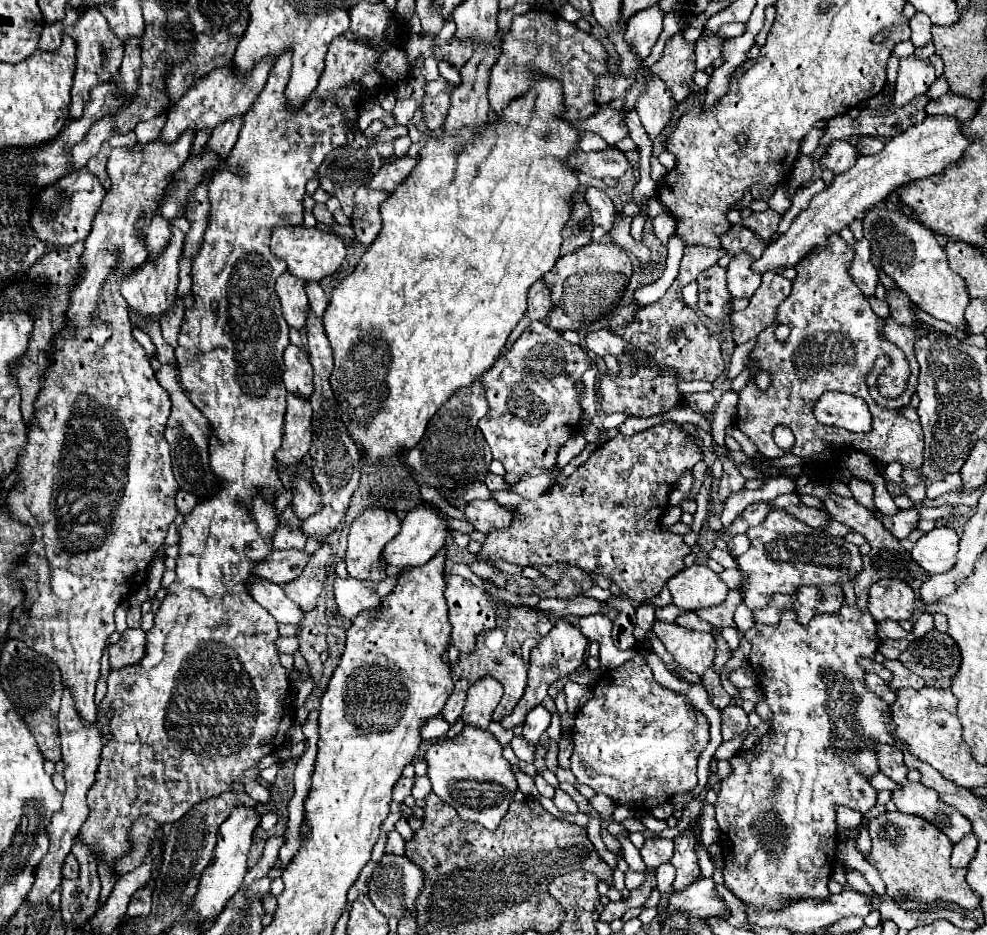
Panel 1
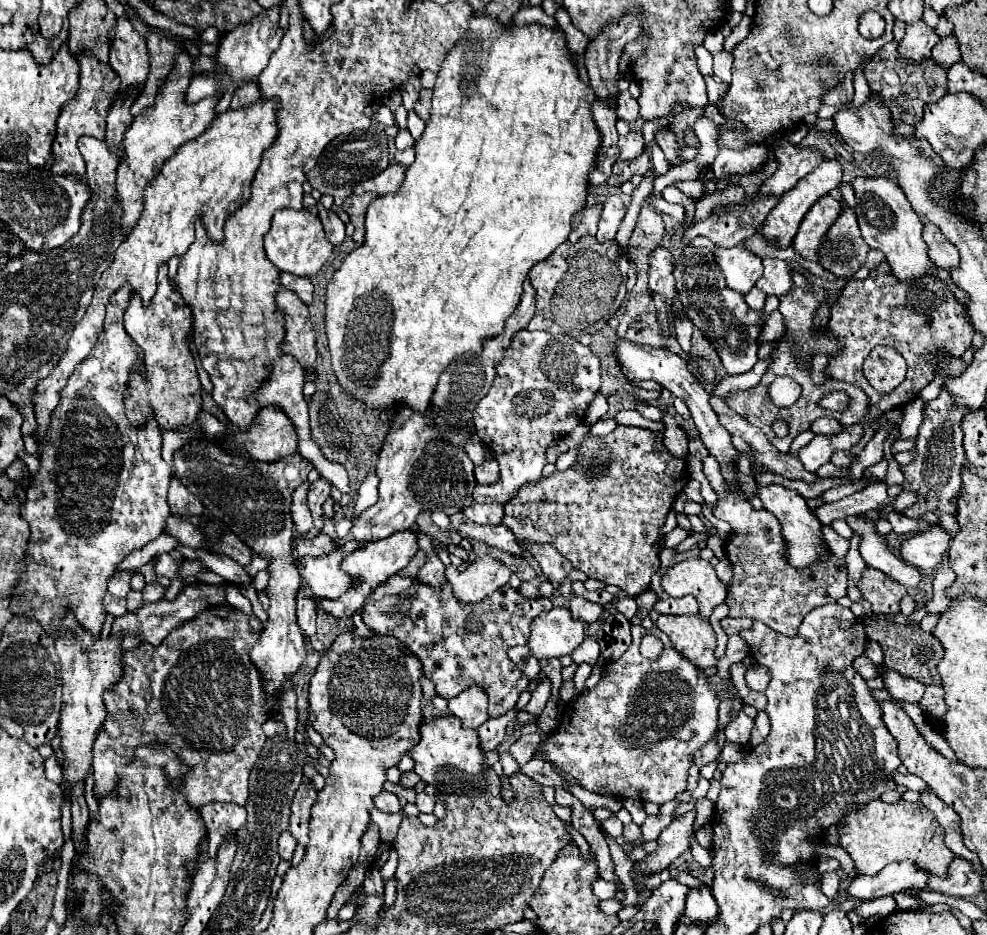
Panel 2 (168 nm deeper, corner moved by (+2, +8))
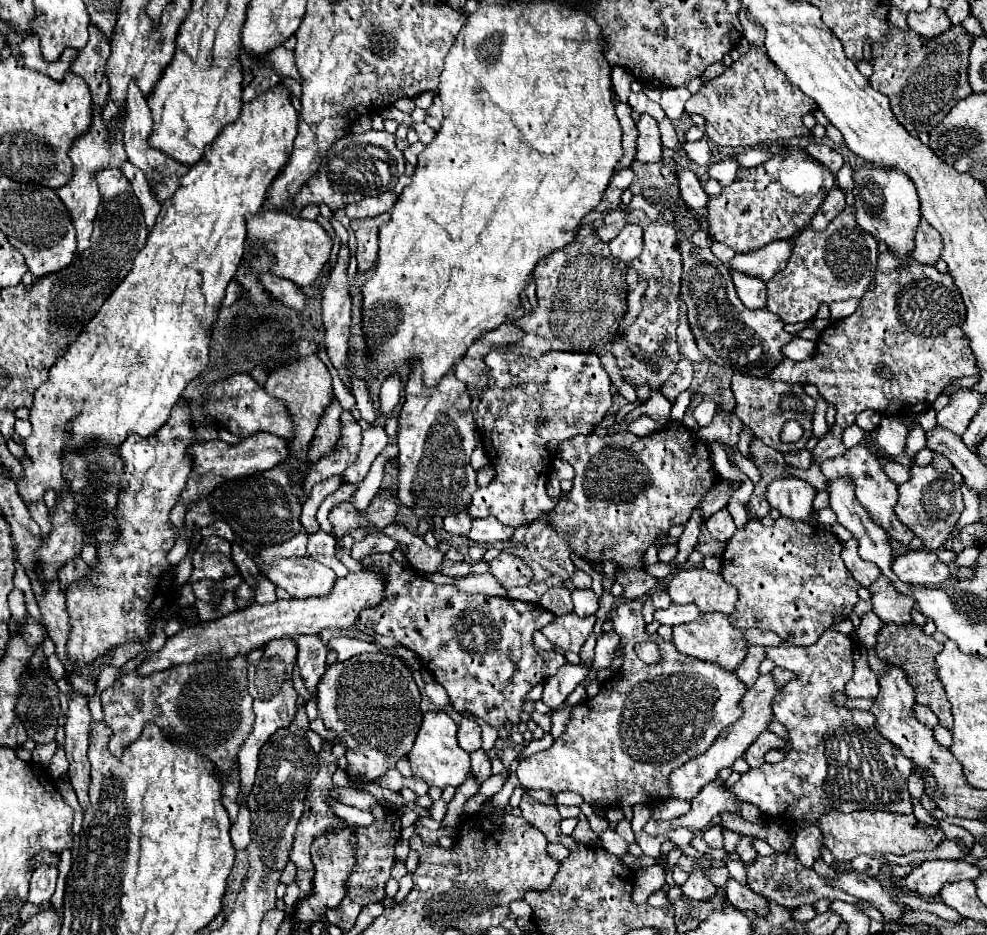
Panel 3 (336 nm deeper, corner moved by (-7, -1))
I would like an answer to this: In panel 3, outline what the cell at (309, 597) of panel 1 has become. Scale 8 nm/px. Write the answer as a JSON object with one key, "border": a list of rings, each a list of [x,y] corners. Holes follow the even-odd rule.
{"border":[[[301,634],[301,638],[297,638],[297,646],[299,646],[299,656],[297,656],[297,666],[301,672],[301,678],[309,690],[311,696],[315,696],[315,686],[321,680],[321,676],[325,674],[327,666],[325,666],[325,656],[327,656],[327,648],[321,642],[319,634]]]}

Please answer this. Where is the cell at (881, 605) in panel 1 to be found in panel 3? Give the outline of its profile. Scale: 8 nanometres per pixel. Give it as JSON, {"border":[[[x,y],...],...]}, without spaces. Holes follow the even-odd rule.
{"border":[[[877,578],[871,586],[871,604],[873,612],[885,622],[885,624],[909,624],[911,622],[911,608],[915,606],[915,600],[897,592],[895,586],[887,578]]]}

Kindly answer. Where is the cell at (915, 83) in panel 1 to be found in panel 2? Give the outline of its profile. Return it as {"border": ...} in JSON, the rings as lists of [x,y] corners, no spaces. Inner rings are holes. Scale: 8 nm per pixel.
{"border":[[[920,19],[916,21],[916,25],[906,25],[906,35],[900,41],[898,51],[912,61],[920,61],[930,55],[934,43],[938,41],[940,41],[938,33]]]}

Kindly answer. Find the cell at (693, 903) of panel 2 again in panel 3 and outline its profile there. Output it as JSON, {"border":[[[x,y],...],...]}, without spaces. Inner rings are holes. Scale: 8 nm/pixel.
{"border":[[[695,862],[695,868],[693,868],[689,880],[681,886],[681,890],[683,890],[685,898],[699,900],[699,902],[707,902],[717,894],[717,888],[705,878],[705,868],[699,862]]]}

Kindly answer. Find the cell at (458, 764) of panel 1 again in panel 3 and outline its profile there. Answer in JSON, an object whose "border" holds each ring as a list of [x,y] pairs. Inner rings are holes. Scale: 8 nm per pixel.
{"border":[[[443,710],[427,712],[421,722],[421,730],[417,734],[417,740],[413,744],[413,750],[409,752],[409,762],[415,778],[421,778],[429,786],[435,788],[459,788],[471,774],[471,758],[469,754],[459,746],[457,742],[457,730],[459,726],[451,720],[451,716]]]}

